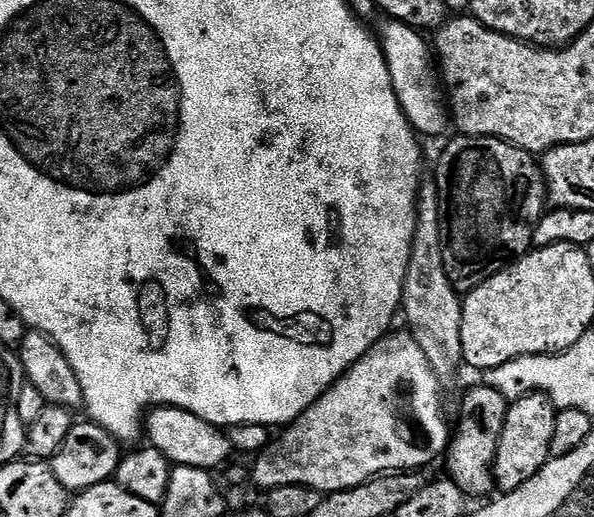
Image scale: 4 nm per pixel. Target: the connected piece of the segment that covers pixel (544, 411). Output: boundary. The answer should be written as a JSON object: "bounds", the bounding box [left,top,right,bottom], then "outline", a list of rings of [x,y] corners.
{"bounds":[493,393,556,493],"outline":[[[535,393],[515,399],[509,404],[498,447],[494,454],[493,476],[497,490],[505,493],[520,489],[545,463],[550,462],[552,429],[556,427],[556,408],[548,396]]]}

